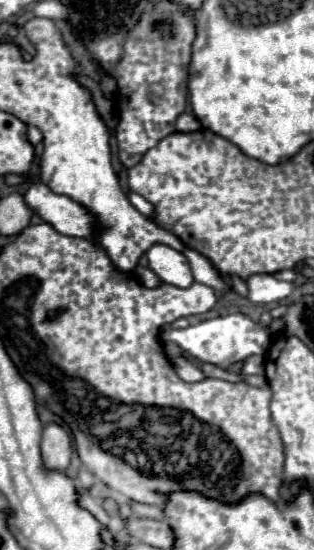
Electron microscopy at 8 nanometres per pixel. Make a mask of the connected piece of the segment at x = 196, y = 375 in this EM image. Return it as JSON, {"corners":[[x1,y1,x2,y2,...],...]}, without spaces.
{"corners":[[173,357,171,363,173,363,175,373,177,373,183,381,197,383,197,381,203,381,203,379,205,379,205,373,203,373,203,371,197,367,197,363,193,363,191,359,185,359,185,357]]}

